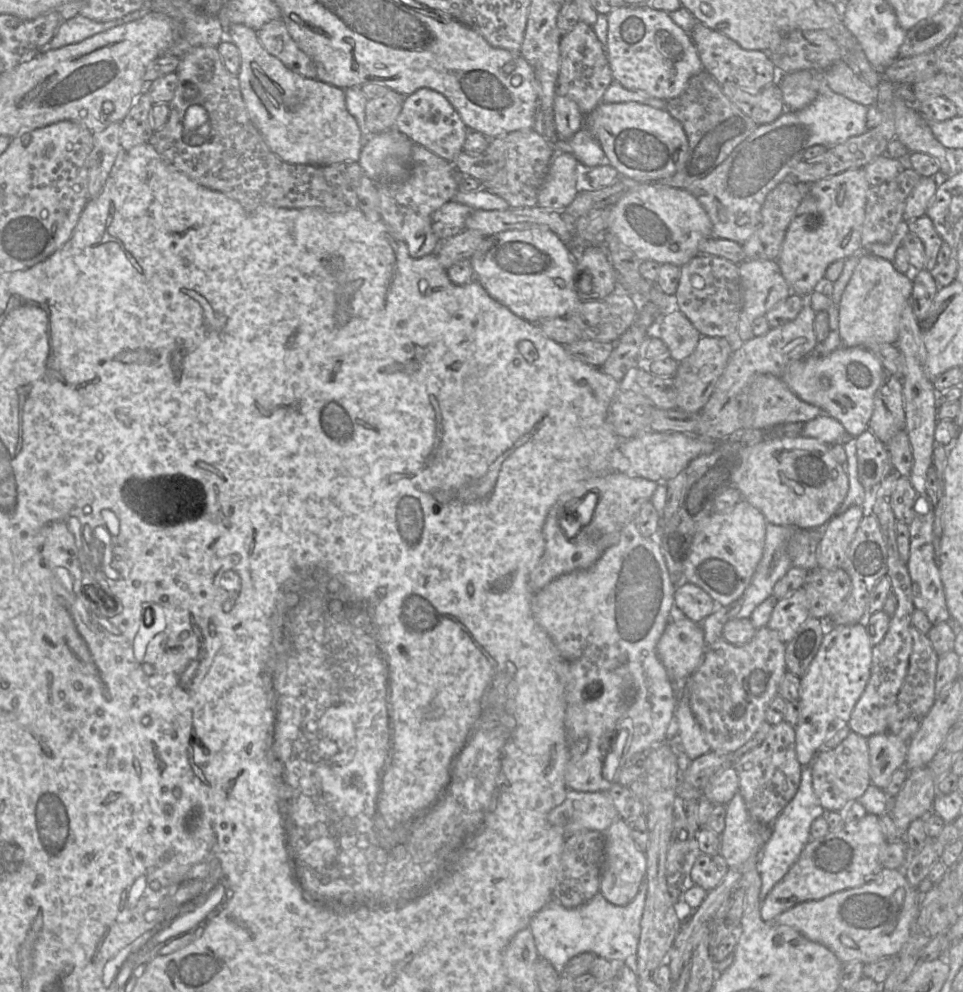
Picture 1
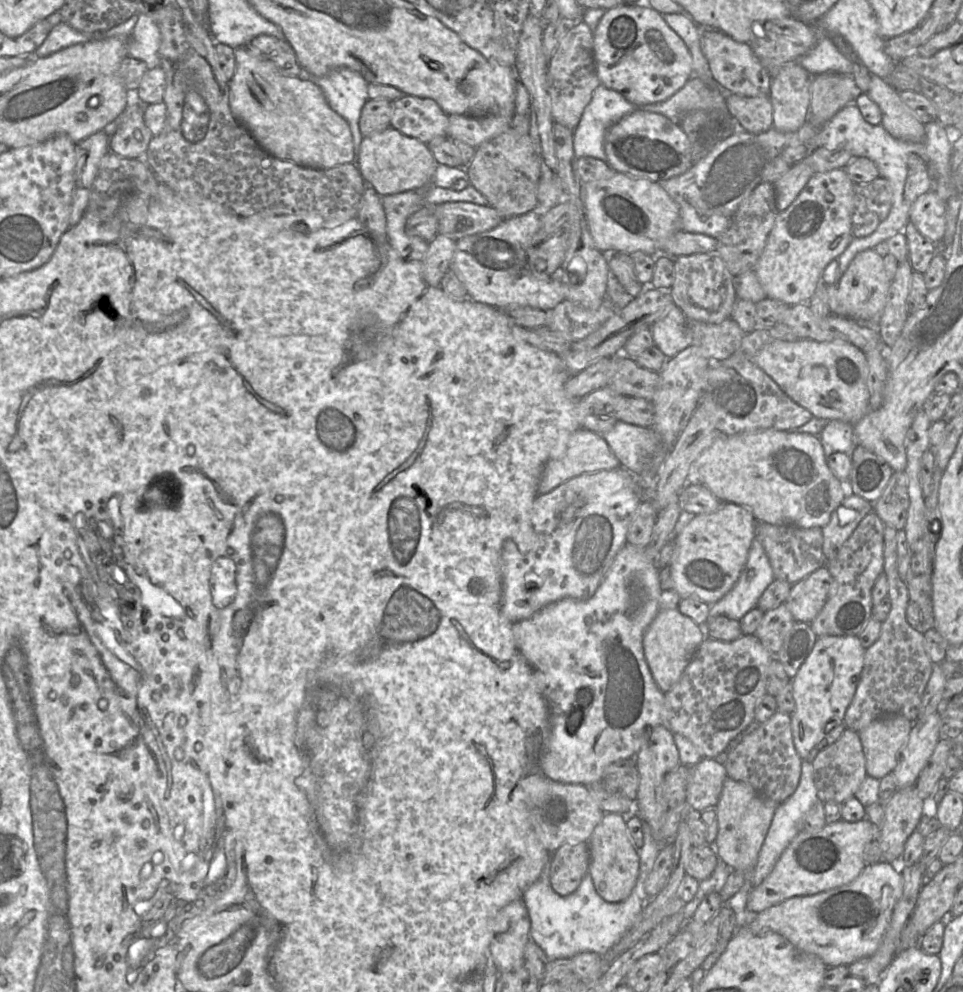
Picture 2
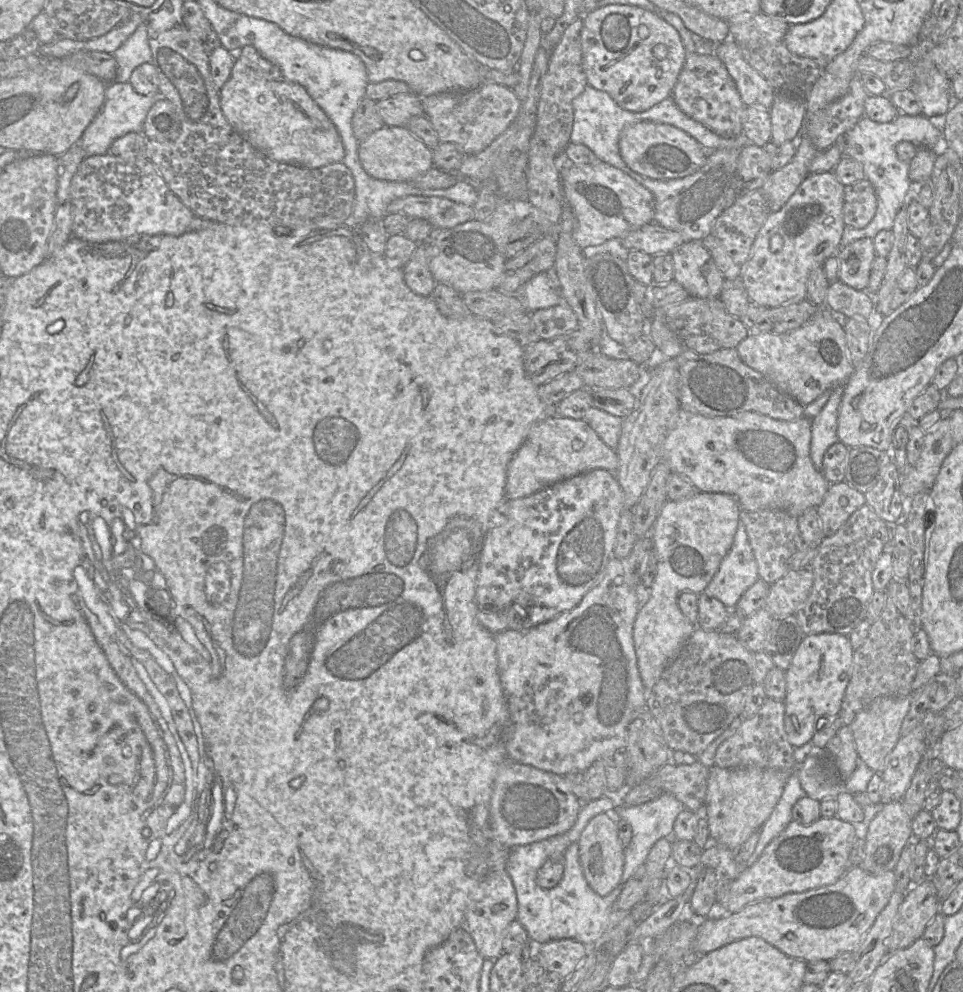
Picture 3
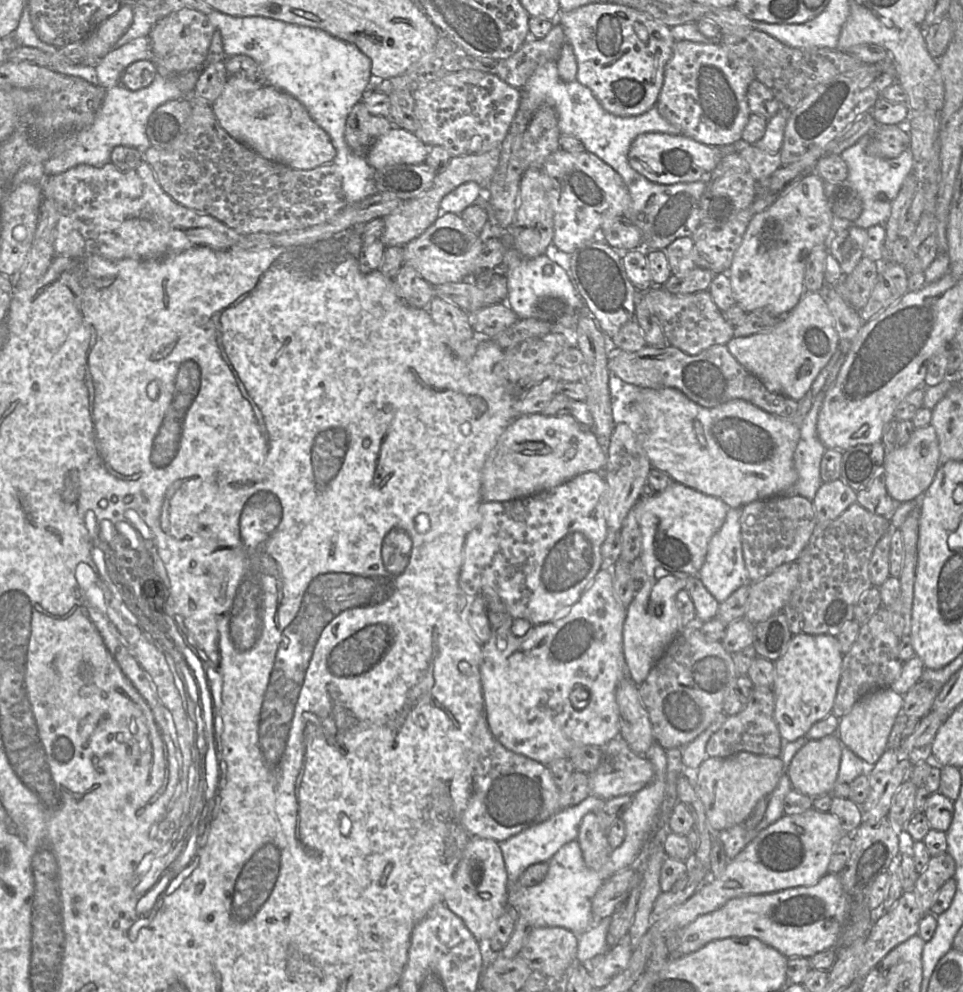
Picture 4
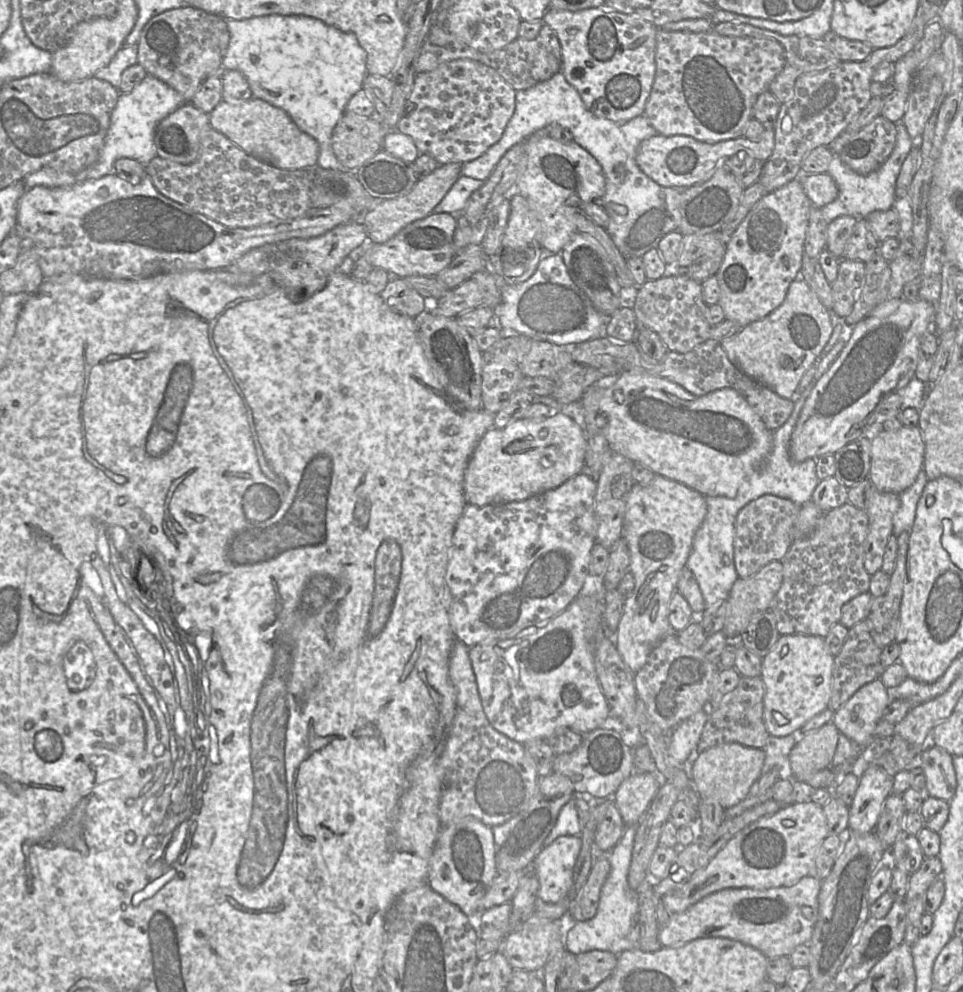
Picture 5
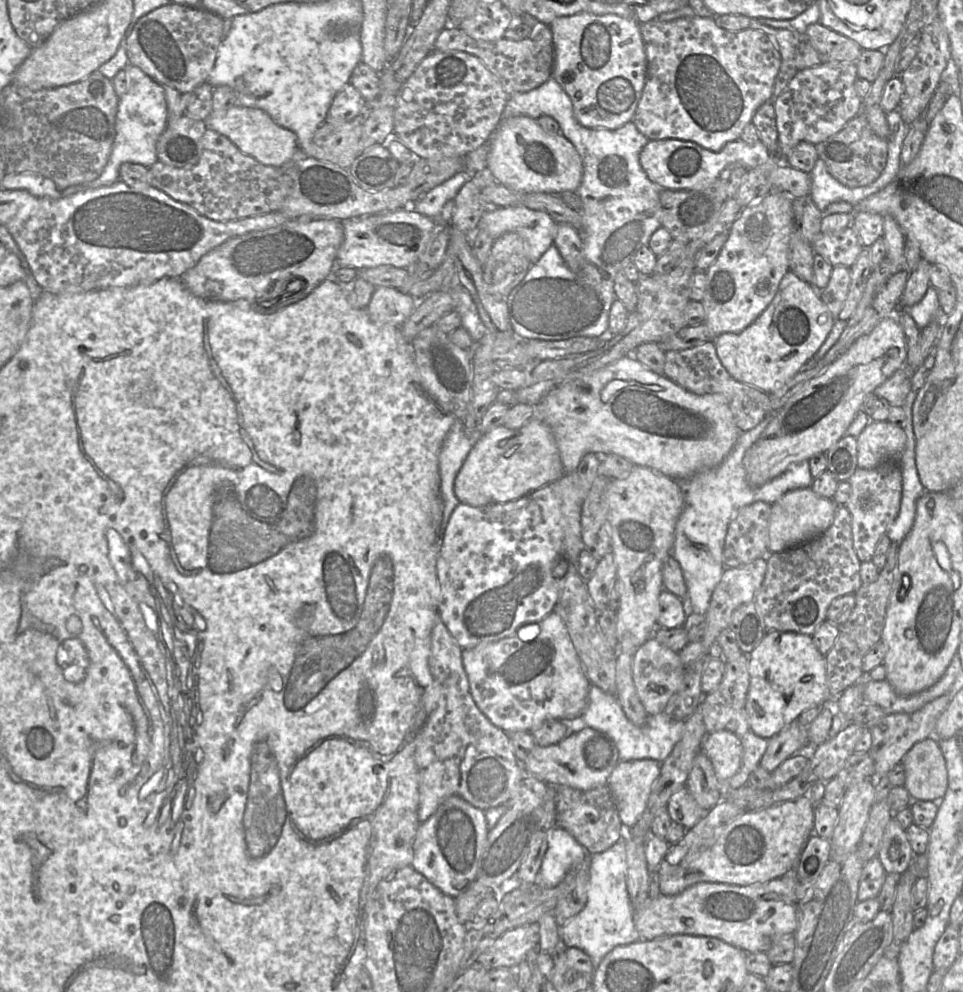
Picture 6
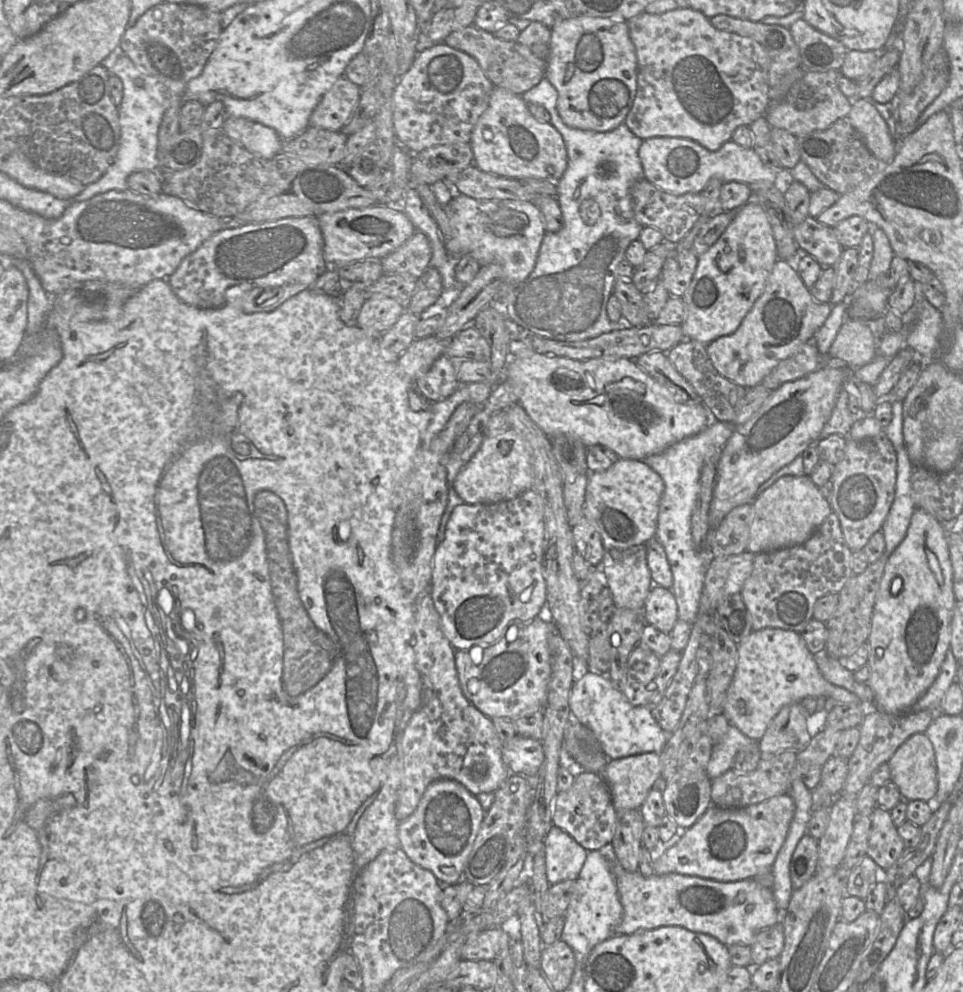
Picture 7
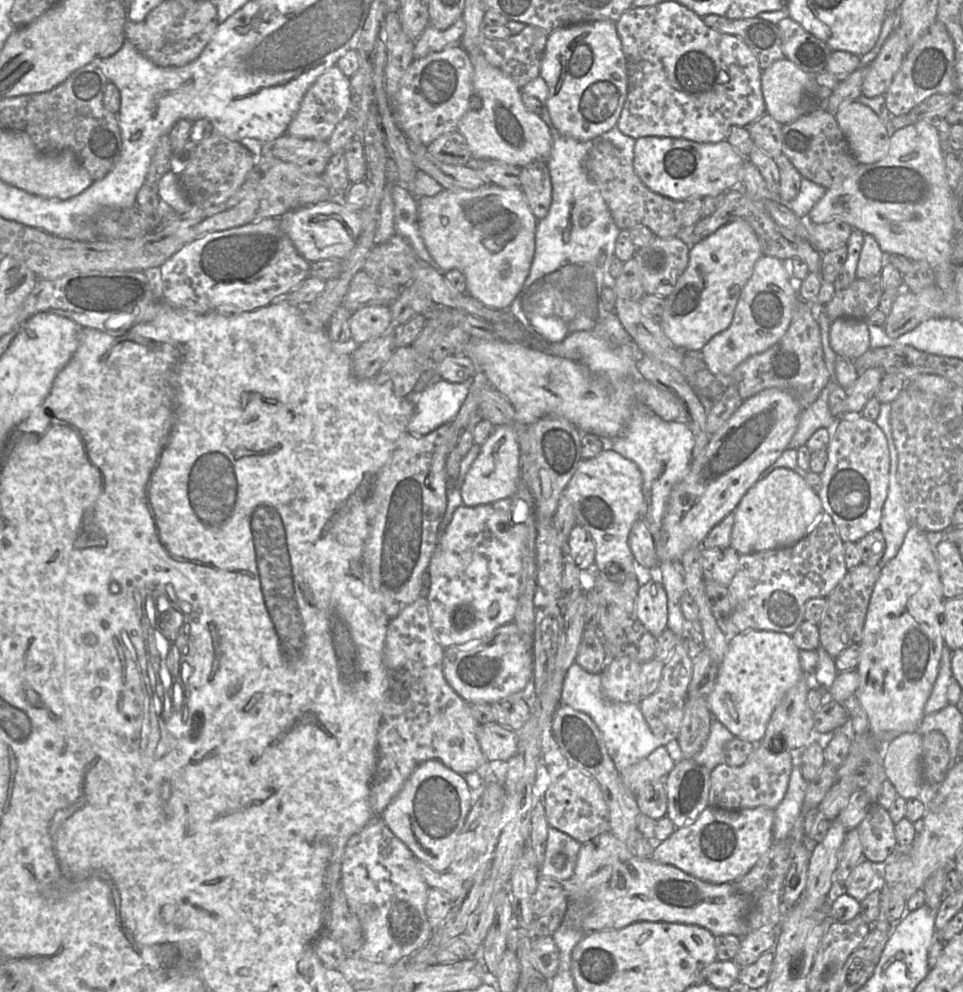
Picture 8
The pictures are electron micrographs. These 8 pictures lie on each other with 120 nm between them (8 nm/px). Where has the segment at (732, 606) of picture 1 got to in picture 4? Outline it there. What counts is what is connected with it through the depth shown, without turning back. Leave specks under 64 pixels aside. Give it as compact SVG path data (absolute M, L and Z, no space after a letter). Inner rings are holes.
M729 508L723 525L708 544L706 558L698 574L706 589L719 603L741 586L751 583L743 558L740 514L741 508Z

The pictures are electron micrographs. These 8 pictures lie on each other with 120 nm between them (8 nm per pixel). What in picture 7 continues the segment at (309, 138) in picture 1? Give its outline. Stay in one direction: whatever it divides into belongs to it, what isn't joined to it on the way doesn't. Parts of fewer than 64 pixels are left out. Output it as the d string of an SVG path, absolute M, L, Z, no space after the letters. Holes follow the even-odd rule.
M227 117L222 130L230 139L265 160L271 160L282 150L283 140L276 131L258 122L241 117Z

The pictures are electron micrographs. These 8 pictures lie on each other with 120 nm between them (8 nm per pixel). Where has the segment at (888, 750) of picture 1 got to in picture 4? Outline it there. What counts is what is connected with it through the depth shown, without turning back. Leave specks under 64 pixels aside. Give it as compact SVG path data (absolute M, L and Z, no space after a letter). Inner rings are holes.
M880 688L860 698L851 710L839 719L837 735L843 746L863 761L875 765L887 749L888 738L902 708L903 696L891 688Z

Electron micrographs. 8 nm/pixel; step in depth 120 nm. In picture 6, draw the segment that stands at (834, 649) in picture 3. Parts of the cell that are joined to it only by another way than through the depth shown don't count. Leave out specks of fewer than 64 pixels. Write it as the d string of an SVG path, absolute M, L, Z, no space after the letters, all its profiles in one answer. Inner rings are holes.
M768 631L760 644L748 655L750 685L746 699L746 712L750 731L769 739L786 725L798 720L801 713L832 699L827 684L825 655L815 646L808 634L792 631Z

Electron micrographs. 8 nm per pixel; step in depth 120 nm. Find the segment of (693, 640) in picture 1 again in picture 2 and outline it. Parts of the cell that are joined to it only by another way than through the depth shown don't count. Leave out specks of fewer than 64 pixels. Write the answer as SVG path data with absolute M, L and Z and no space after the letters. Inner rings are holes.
M679 609L659 610L644 634L643 647L652 676L662 692L668 691L680 679L705 635L701 626Z

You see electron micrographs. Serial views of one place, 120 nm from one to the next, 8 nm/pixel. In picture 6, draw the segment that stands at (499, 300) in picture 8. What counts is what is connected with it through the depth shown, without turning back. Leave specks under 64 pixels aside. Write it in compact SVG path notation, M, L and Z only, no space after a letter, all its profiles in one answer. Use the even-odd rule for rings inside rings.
M509 206L487 209L477 229L484 229L494 240L508 232L519 234L527 257L534 264L554 244L558 223L545 212Z

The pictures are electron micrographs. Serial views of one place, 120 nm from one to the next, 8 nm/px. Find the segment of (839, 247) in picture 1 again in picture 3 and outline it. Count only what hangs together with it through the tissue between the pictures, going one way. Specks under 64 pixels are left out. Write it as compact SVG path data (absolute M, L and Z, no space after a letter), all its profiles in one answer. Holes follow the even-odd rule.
M833 171L815 173L802 181L779 211L770 212L740 274L751 302L771 309L806 299L810 272L838 251L845 228L843 200L844 186Z

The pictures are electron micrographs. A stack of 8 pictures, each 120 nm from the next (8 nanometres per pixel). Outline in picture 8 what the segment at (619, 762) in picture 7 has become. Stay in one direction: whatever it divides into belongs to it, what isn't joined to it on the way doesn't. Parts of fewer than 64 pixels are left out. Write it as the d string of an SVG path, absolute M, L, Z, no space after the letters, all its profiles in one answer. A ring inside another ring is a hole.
M660 745L637 763L620 772L620 775L624 785L634 794L647 782L664 779L674 764L666 747Z

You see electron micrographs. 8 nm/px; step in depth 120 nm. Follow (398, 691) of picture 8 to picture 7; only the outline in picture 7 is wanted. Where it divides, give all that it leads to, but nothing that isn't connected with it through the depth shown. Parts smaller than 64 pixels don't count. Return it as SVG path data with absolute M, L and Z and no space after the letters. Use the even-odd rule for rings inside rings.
M429 592L421 594L415 603L412 647L415 666L422 682L422 701L406 727L396 736L403 768L395 810L395 817L399 822L415 811L425 790L435 780L455 780L476 796L480 793L494 793L510 775L502 758L503 742L498 737L492 720L463 694L455 665L456 650L442 631L439 614Z

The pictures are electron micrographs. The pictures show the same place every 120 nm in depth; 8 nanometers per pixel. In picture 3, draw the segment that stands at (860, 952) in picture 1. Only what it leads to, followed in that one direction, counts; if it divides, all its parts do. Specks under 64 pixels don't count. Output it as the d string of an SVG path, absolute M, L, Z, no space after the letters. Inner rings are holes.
M861 867L848 869L834 884L800 893L788 893L747 905L722 918L706 918L699 924L695 953L709 953L734 941L761 937L786 955L804 962L830 961L840 953L852 952L888 904L896 889L894 871L870 874Z

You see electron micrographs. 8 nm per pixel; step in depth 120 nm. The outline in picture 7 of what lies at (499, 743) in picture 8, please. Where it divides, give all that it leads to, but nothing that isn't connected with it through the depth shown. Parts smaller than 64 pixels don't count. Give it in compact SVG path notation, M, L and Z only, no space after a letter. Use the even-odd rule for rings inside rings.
M516 735L502 743L502 758L511 773L535 777L544 760L542 743Z

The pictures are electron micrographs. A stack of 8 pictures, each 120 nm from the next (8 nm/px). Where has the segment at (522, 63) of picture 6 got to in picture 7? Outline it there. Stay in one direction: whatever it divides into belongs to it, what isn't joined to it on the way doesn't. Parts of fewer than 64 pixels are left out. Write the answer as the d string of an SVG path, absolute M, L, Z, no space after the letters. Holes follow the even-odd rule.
M531 22L517 39L504 41L475 26L451 33L444 43L474 58L495 87L522 96L537 86L546 75L550 53L551 28L540 22Z

